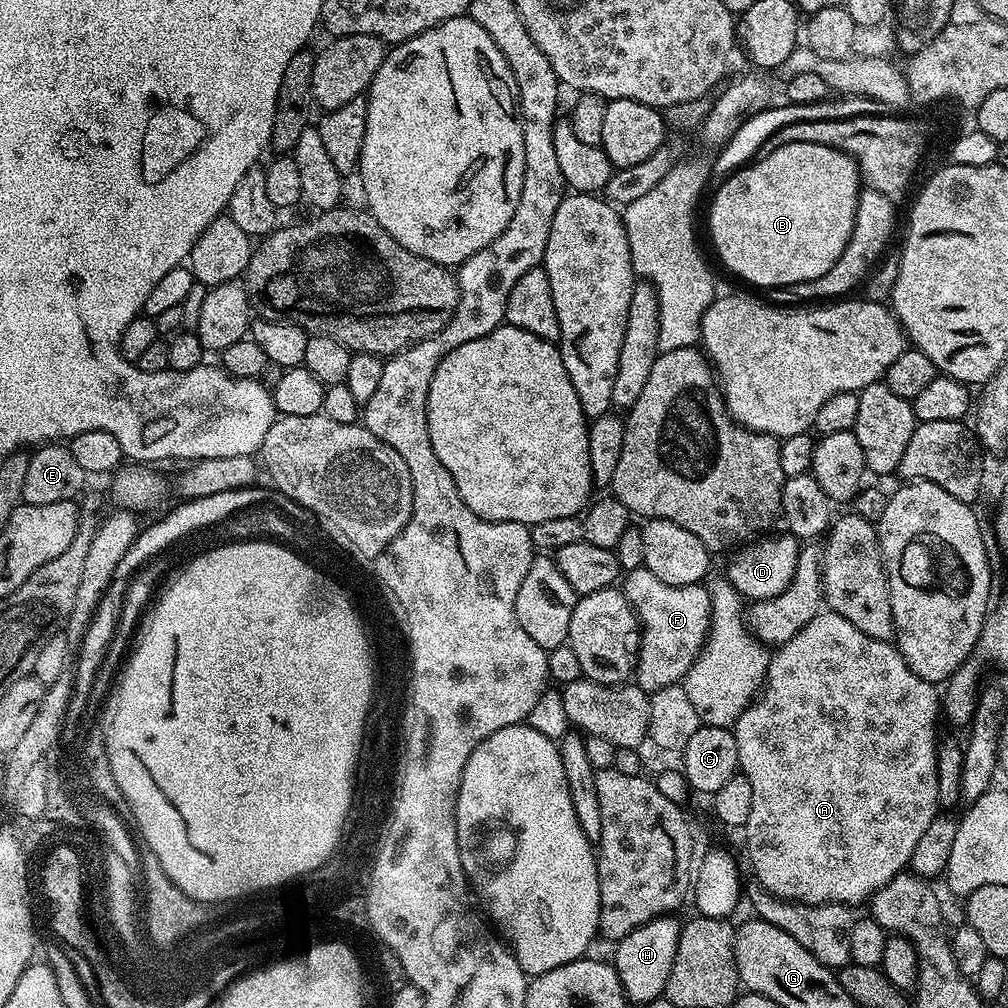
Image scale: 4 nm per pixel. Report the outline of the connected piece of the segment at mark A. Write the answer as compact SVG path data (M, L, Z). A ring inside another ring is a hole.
M822 610L814 618L810 618L810 622L806 622L806 626L802 626L802 630L798 630L798 634L794 634L794 638L790 638L787 642L779 645L771 653L768 661L768 678L764 681L763 688L760 689L758 695L748 705L748 709L737 718L734 725L736 741L738 742L738 758L740 759L739 771L750 782L750 790L754 790L754 806L750 806L750 818L745 822L742 835L748 839L748 856L752 859L752 872L756 875L756 880L761 889L769 892L771 896L775 896L781 900L795 902L797 904L846 904L849 906L857 906L867 901L882 886L886 886L886 882L894 879L899 872L905 871L912 863L912 855L914 854L914 846L918 846L922 833L926 830L926 826L930 826L930 822L938 815L938 770L936 769L936 742L938 733L936 733L936 719L941 719L941 693L938 691L937 685L926 682L922 678L918 678L918 674L914 674L914 670L910 670L908 663L902 658L902 654L887 640L879 640L878 638L870 638L866 634L862 634L862 630L858 630L858 626L854 626L854 622L846 622L846 618L842 618L842 614L831 610Z

